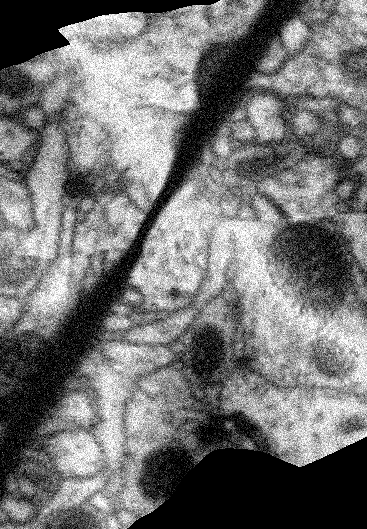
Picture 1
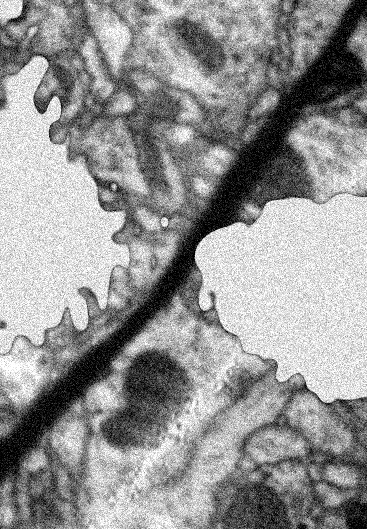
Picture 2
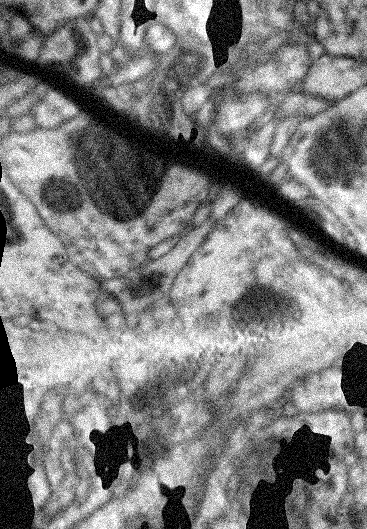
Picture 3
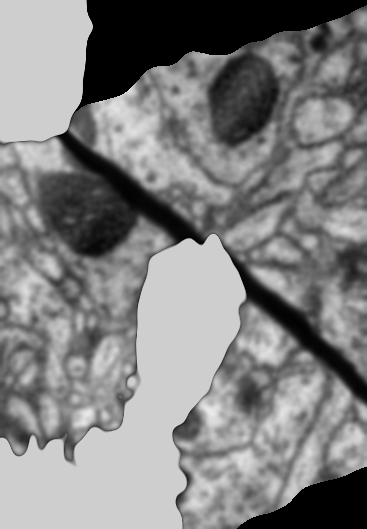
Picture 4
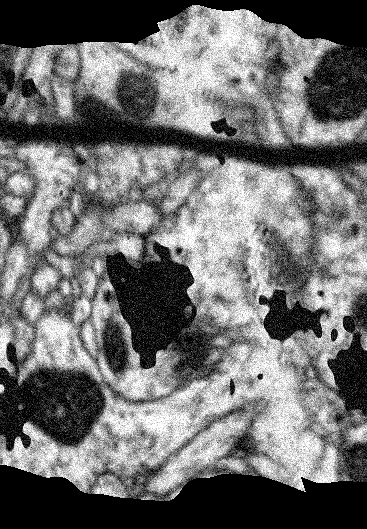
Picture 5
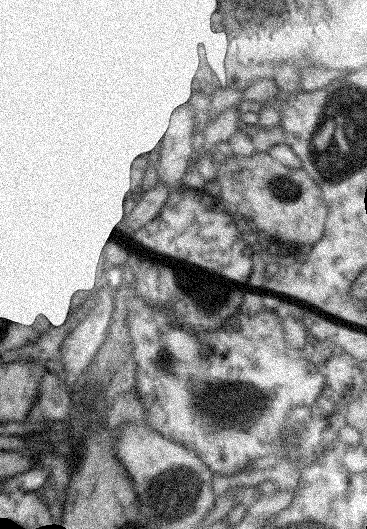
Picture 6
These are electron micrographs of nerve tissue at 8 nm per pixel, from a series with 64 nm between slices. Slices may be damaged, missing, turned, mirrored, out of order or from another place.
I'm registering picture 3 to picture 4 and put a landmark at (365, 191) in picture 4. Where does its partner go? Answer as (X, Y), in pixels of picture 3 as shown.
(84, 480)

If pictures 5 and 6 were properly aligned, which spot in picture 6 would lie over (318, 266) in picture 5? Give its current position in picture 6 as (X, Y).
(201, 345)

